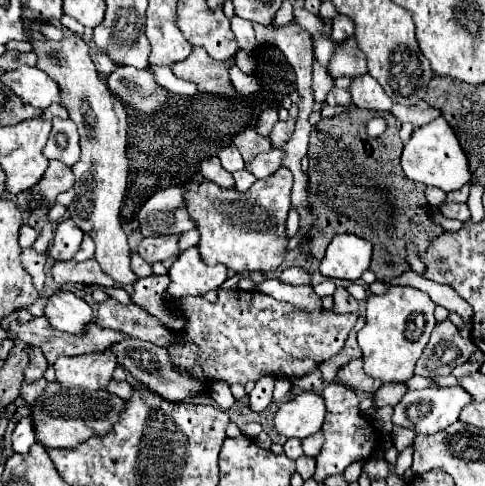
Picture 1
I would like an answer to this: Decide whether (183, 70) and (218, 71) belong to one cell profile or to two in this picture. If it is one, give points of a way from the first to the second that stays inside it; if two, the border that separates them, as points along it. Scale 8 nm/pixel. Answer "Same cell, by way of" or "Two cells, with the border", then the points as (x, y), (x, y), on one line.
Same cell, by way of (200, 70)

